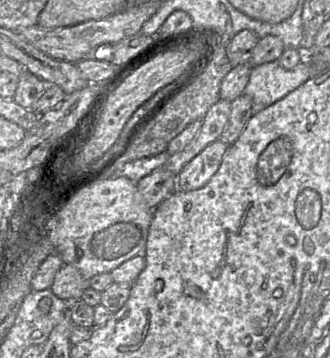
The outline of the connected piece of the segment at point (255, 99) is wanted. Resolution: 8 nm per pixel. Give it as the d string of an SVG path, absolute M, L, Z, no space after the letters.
M307 55L293 69L283 68L278 61L251 68L245 95L252 99L254 112L262 110L285 97L311 78Z

